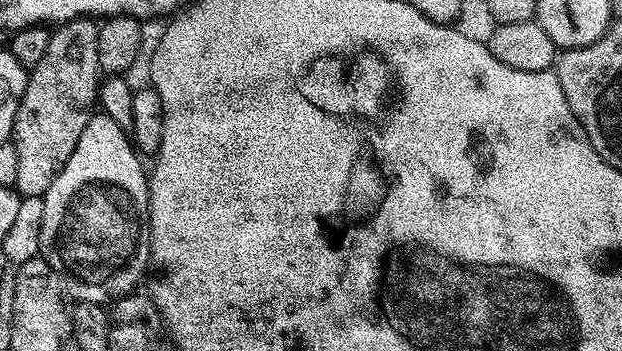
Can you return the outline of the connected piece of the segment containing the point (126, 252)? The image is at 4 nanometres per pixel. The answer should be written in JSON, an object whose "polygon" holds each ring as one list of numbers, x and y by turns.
{"polygon":[[94,112,93,118,87,123,87,127,83,127,83,135,79,135,79,143,75,143,75,151,71,151,71,159,67,159,67,163,59,171,59,175,55,175,55,179,51,183,51,187,44,195,43,203,43,231,41,232,41,251,40,256,49,262,51,267,55,267,59,271,64,271,70,278,78,277,82,281,82,285,77,289,77,297,82,301,90,301,91,303,99,303,105,305,110,299,124,297,136,290,137,285,141,281,141,276,147,273,151,265,149,255,149,179,147,169,141,166,142,158,139,156,130,134,123,131,115,120,108,117,105,112]]}

